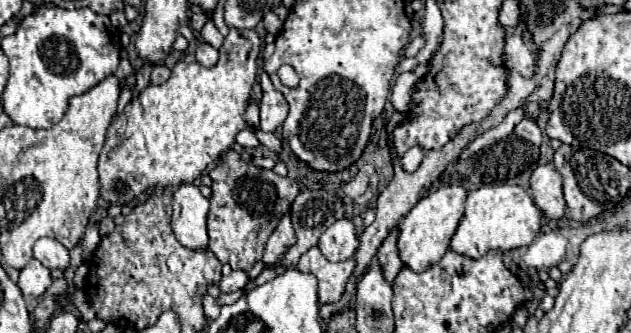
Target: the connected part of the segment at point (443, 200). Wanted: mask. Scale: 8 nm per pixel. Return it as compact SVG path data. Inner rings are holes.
M448 185L440 187L434 193L424 195L416 207L398 223L398 253L402 263L414 271L422 273L428 267L432 267L436 261L442 259L442 255L448 251L448 243L464 215L464 199L466 199L466 189L462 185Z

